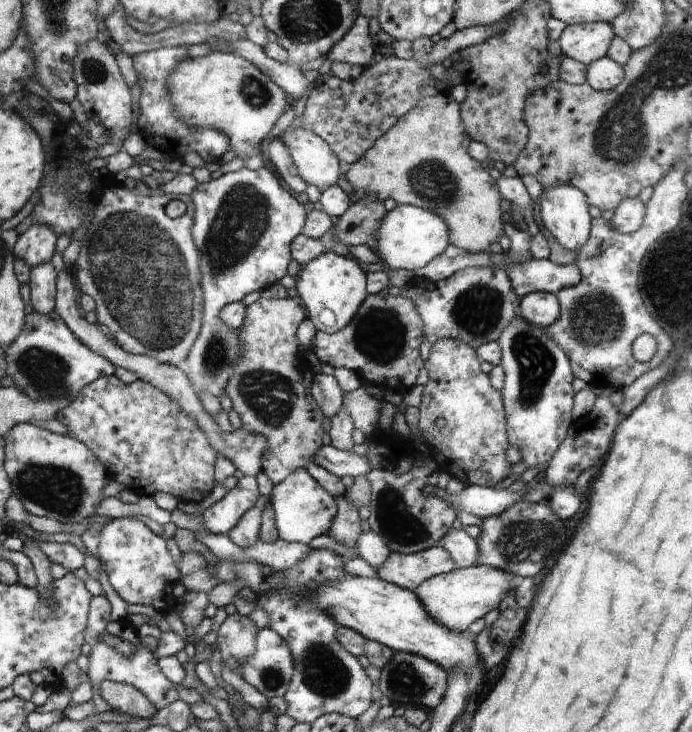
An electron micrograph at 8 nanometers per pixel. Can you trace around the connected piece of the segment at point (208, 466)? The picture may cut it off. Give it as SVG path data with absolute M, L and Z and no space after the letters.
M113 375L112 377L102 377L92 385L88 385L84 390L84 393L76 399L74 404L71 404L67 409L64 409L62 413L57 417L65 426L69 429L69 435L72 438L79 438L82 442L85 442L94 452L101 458L102 464L106 467L106 472L109 474L110 480L116 480L131 489L131 496L139 497L153 496L157 492L168 492L172 496L176 496L179 501L195 502L199 503L200 500L204 500L212 488L214 488L214 458L216 458L216 450L214 450L213 443L210 442L208 435L202 431L202 428L194 422L194 418L190 418L182 406L176 399L172 398L170 402L170 396L164 391L158 390L152 383L144 382L143 379L138 379L134 383L126 383L124 380Z

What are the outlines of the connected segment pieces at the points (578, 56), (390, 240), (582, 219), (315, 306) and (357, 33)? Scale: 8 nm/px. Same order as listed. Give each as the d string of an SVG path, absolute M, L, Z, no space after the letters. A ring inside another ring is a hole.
M586 22L567 25L558 38L563 56L573 58L586 66L606 57L616 32L607 22Z
M398 205L388 211L376 233L375 252L390 269L416 270L426 266L449 245L449 227L445 219L414 205Z
M561 184L560 186L552 186L548 190L543 190L543 194L538 198L537 203L540 204L540 218L543 225L551 233L551 235L572 252L578 252L586 246L589 241L590 234L590 214L588 214L588 203L586 195L582 194L578 187L570 186L570 184Z
M327 250L314 260L305 264L296 277L296 295L309 319L318 331L325 333L335 333L345 328L356 316L358 309L364 304L366 294L366 274L358 266L352 256L338 256L337 253ZM328 308L334 313L335 324L331 327L324 325L318 314Z
M365 16L356 18L353 28L330 53L332 62L367 67L377 59L374 51L377 41L370 35L368 20Z

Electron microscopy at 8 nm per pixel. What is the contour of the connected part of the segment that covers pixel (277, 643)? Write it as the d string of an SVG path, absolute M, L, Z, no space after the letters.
M261 629L257 633L257 652L246 666L240 666L240 672L266 698L283 697L295 673L293 650L277 631Z

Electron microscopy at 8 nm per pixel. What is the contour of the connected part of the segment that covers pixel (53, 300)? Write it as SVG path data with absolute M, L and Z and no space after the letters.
M54 262L33 268L30 286L34 312L45 315L56 312L59 275Z

